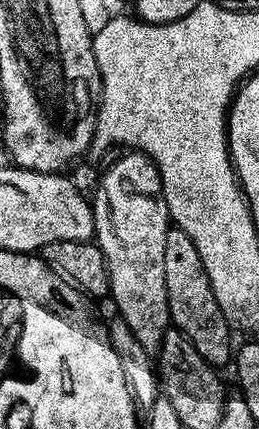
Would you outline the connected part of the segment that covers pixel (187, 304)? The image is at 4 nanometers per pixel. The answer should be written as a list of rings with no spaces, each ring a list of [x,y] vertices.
[[[170,226],[167,233],[167,250],[163,252],[163,277],[167,277],[172,326],[182,331],[191,345],[195,345],[199,357],[203,357],[215,369],[221,369],[231,359],[231,324],[223,309],[219,309],[219,301],[209,284],[207,269],[203,269],[203,261],[199,257],[199,249],[195,249],[195,241],[191,241],[191,237],[187,237],[187,233],[183,233],[183,229],[178,227]]]

